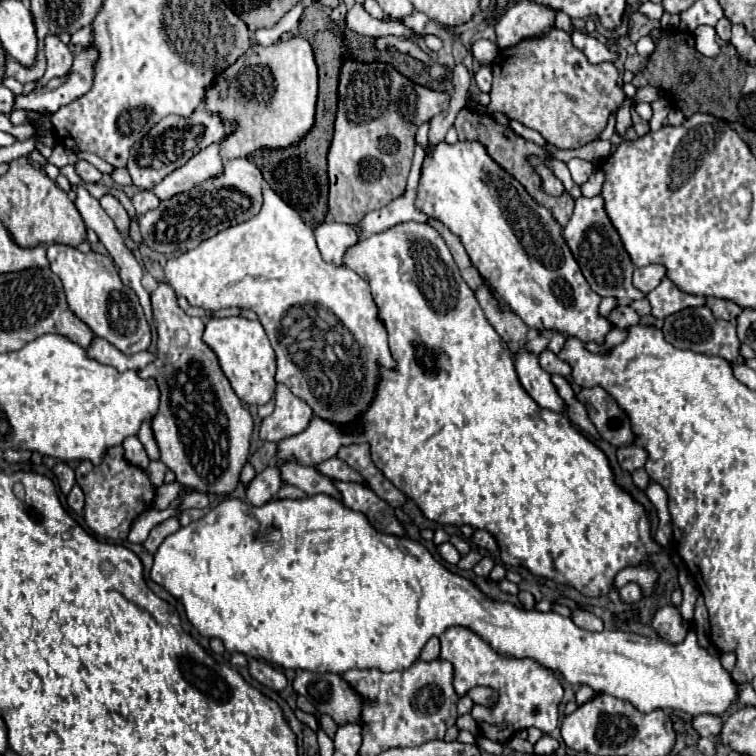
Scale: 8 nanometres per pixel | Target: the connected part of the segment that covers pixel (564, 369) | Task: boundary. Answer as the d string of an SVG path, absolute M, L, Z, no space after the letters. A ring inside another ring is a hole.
M545 350L545 352L539 354L539 366L541 366L545 372L549 372L549 374L561 374L561 376L565 376L565 378L569 378L569 374L571 374L571 368L567 366L567 362L559 360L559 358L557 358L553 352L549 352L549 350Z

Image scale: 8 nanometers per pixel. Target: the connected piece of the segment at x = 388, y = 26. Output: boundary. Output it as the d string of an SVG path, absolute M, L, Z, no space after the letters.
M355 4L349 12L347 12L347 28L355 30L357 34L363 34L363 36L373 36L373 38L379 38L379 36L397 36L397 38L405 38L405 40L417 40L419 34L413 32L411 28L407 28L401 20L395 20L395 18L373 18L363 4Z

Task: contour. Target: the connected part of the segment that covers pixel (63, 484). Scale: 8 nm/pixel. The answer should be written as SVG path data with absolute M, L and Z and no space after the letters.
M57 464L55 468L53 468L53 474L57 476L57 482L59 482L59 488L61 488L61 492L63 494L69 494L69 490L73 488L73 484L75 484L75 472L67 466L67 464Z

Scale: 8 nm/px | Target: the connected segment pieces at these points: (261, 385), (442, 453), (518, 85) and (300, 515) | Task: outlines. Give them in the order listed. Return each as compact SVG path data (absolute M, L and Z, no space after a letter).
M209 316L205 322L203 342L217 354L221 370L241 402L261 406L271 400L275 392L275 352L261 322L253 322L243 316Z
M403 222L403 224L395 224L389 230L383 230L379 234L371 234L367 238L359 238L357 244L353 244L345 256L343 262L355 270L359 276L367 278L369 286L371 286L371 296L373 302L379 308L379 320L383 322L383 326L387 328L389 334L389 348L393 354L393 360L397 362L395 368L385 368L379 366L379 382L375 388L375 396L373 402L369 404L369 408L359 416L357 424L353 424L351 428L341 428L335 422L323 420L319 416L313 416L311 424L307 426L307 430L303 430L301 434L295 434L291 438L285 438L279 442L277 446L277 458L279 460L289 460L291 456L295 460L299 460L301 464L307 466L317 466L333 456L337 456L337 452L341 450L341 446L349 446L355 442L367 442L371 446L371 458L373 464L393 482L393 486L397 490L401 490L407 498L411 498L421 512L439 524L455 524L455 526L463 526L469 524L473 528L483 528L487 532L491 532L499 544L501 550L501 560L507 566L523 566L527 570L531 570L537 576L545 576L551 578L555 582L567 582L571 586L575 586L581 594L585 596L601 596L607 594L613 578L619 570L623 570L625 566L637 566L645 560L647 554L666 554L671 555L672 550L657 544L649 536L649 520L647 514L643 510L641 504L637 504L623 488L619 488L613 482L613 472L609 468L609 462L605 458L605 454L593 444L589 442L583 434L579 434L569 418L561 412L553 412L553 410L543 410L541 406L537 406L537 402L523 390L517 372L515 372L515 364L513 364L513 356L509 346L503 342L503 338L495 332L495 328L487 322L473 290L465 284L443 236L429 224L419 224L419 222Z
M553 28L543 38L523 40L517 46L499 50L491 68L493 68L493 88L491 88L491 102L487 106L489 112L491 114L503 112L511 120L523 122L525 126L537 130L547 142L555 144L557 148L573 150L599 138L599 134L607 126L609 114L617 110L625 100L625 92L617 84L617 68L611 62L603 62L599 66L589 64L585 54L573 46L571 34L559 28Z
M315 494L315 496L309 496L309 498L301 498L301 500L273 498L263 506L253 506L253 504L247 504L245 500L239 500L239 498L225 498L215 508L211 508L201 520L195 520L189 526L179 528L175 534L171 534L171 536L167 536L163 540L163 544L155 552L155 562L153 562L153 568L151 568L151 580L157 582L159 586L163 586L171 596L175 596L175 598L179 598L183 602L189 622L199 630L201 636L219 638L219 640L223 640L223 644L225 644L225 648L229 652L241 652L241 654L257 658L257 660L273 662L275 666L281 666L281 668L311 670L311 672L335 672L335 674L343 674L343 672L347 672L351 668L359 668L359 670L379 668L381 672L405 670L419 658L421 648L425 646L425 642L431 636L441 636L445 632L445 628L451 628L451 626L463 626L463 628L469 628L475 634L479 634L497 654L501 654L505 658L531 658L531 660L535 660L539 666L543 666L547 670L561 672L563 678L569 684L587 684L595 692L605 692L605 694L611 694L615 698L629 700L641 712L653 712L653 710L661 708L661 710L687 712L687 714L693 714L693 716L699 716L699 714L719 716L729 708L729 704L733 700L737 700L737 686L735 686L731 674L727 670L723 670L717 656L711 656L705 648L701 648L697 644L693 619L695 603L700 592L693 576L683 566L678 567L678 581L683 595L679 611L683 619L689 621L690 629L687 638L681 644L669 644L669 642L663 642L663 640L653 640L653 638L645 638L645 636L631 634L631 632L621 632L621 630L587 632L587 630L581 630L579 626L575 626L571 618L563 618L557 612L547 612L545 614L545 612L539 612L539 610L523 610L523 608L513 606L511 602L501 602L501 600L493 600L493 598L485 596L473 582L469 582L467 578L463 578L463 576L447 570L443 564L439 564L423 544L419 544L419 542L415 542L411 538L405 538L405 536L399 538L399 536L393 536L393 534L381 534L367 522L367 518L363 514L359 514L355 510L347 510L337 498L331 498L331 496L325 496L325 494Z

